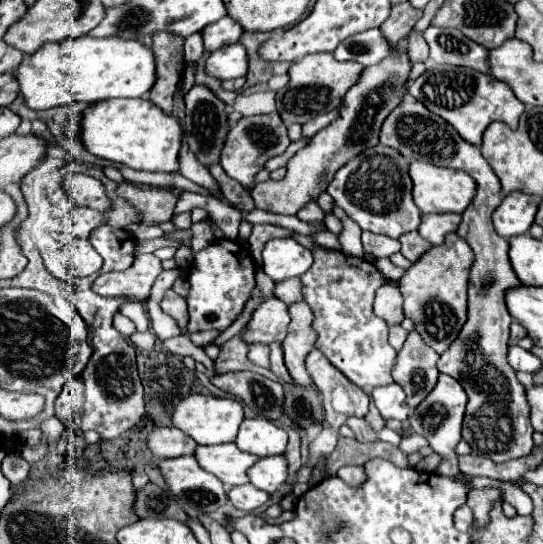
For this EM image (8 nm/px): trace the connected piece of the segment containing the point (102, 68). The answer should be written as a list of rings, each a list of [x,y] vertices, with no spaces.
[[[86,34],[62,43],[46,43],[30,59],[24,59],[20,63],[20,67],[16,69],[16,79],[20,83],[20,95],[30,109],[50,109],[58,105],[70,105],[74,101],[98,103],[116,97],[144,97],[156,81],[156,61],[152,47],[146,47],[136,39],[94,39]]]

